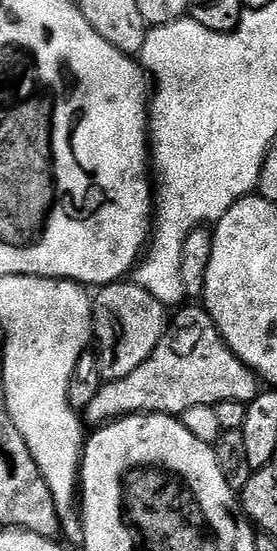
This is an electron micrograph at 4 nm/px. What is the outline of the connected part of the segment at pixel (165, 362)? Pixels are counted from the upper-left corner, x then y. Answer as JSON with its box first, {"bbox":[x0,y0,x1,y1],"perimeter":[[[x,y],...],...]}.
{"bbox":[84,307,260,426],"perimeter":[[[183,307],[178,317],[173,317],[172,323],[167,327],[166,333],[160,338],[156,350],[148,358],[148,362],[140,362],[128,378],[120,378],[103,383],[100,394],[88,402],[84,410],[84,420],[87,425],[101,426],[109,424],[112,420],[120,420],[123,416],[160,416],[163,418],[181,417],[184,410],[192,410],[192,406],[215,405],[220,402],[240,402],[251,404],[257,398],[260,391],[260,381],[247,364],[240,362],[236,354],[222,341],[218,327],[212,322],[212,318],[206,313],[205,307]]]}

